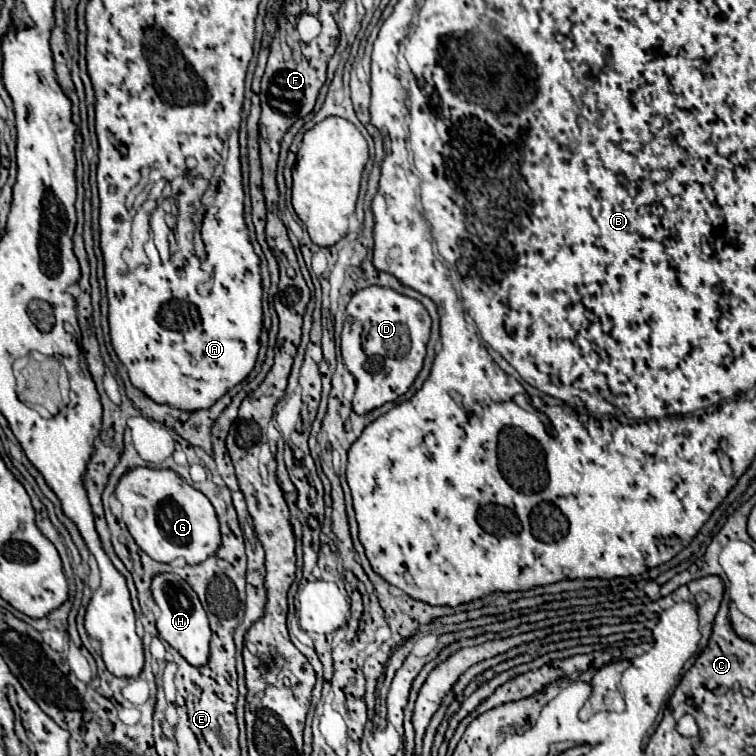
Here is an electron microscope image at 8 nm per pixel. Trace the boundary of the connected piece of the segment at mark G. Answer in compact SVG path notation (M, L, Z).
M147 466L129 468L115 486L115 498L123 506L123 522L127 524L127 530L131 532L133 540L143 552L147 552L157 562L171 562L173 558L183 556L187 564L199 564L205 558L213 556L221 544L219 522L217 522L217 514L211 502L207 500L205 494L201 494L199 490L183 482L173 470L161 470L161 468L155 470Z

